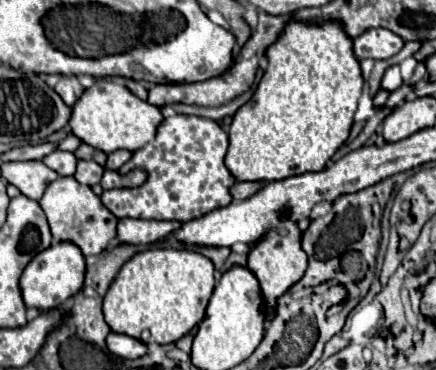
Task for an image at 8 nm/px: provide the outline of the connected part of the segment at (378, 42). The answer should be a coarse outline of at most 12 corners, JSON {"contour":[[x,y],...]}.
{"contour":[[386,28],[354,38],[358,58],[390,58],[404,40]]}

